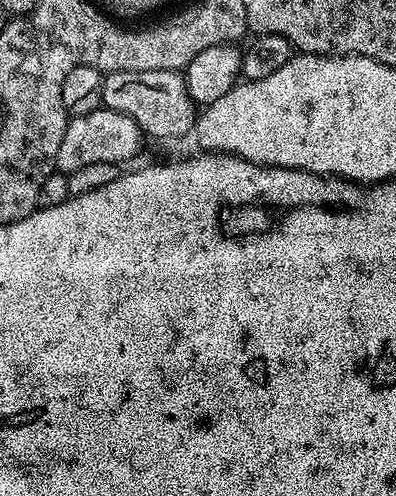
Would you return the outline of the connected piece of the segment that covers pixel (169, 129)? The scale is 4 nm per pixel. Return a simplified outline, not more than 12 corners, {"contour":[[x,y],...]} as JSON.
{"contour":[[109,71],[103,106],[176,139],[198,104],[178,71]]}

